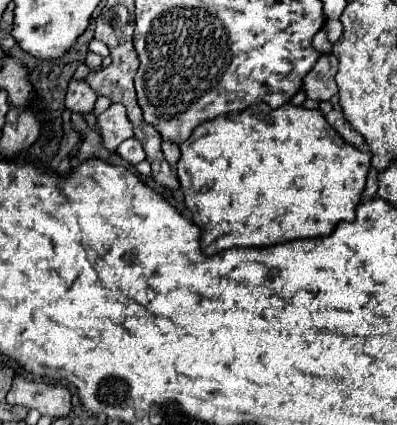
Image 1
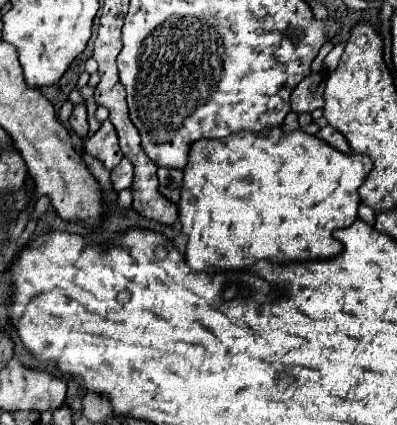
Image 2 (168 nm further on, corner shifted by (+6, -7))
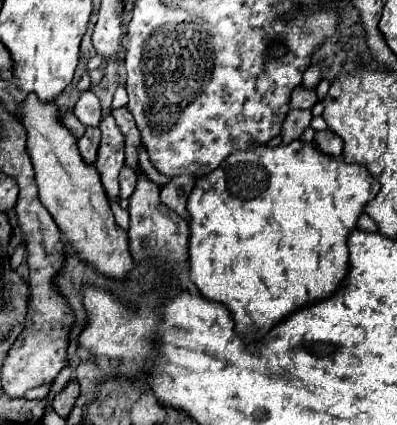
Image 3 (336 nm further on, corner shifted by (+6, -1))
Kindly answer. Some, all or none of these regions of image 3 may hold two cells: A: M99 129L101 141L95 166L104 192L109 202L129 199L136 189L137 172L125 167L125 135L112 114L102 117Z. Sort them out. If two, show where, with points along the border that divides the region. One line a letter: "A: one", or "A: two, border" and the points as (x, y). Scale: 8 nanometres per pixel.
A: two, border (124, 165), (118, 173), (119, 199)

